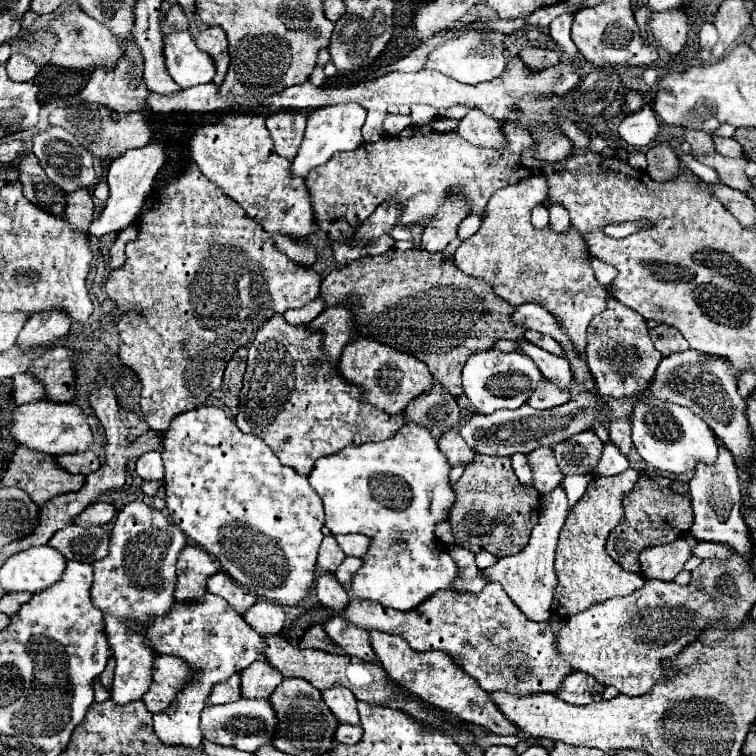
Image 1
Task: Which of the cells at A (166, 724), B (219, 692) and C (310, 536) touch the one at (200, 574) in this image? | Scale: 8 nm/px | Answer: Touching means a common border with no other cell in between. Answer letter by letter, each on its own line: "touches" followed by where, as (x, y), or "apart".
A: touches (193, 601)
B: apart
C: touches (210, 555)

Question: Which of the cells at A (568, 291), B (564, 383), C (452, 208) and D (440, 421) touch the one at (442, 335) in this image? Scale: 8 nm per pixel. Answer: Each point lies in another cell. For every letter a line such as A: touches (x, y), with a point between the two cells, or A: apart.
A: touches (483, 280)
B: touches (517, 341)
C: touches (432, 252)
D: touches (446, 388)

